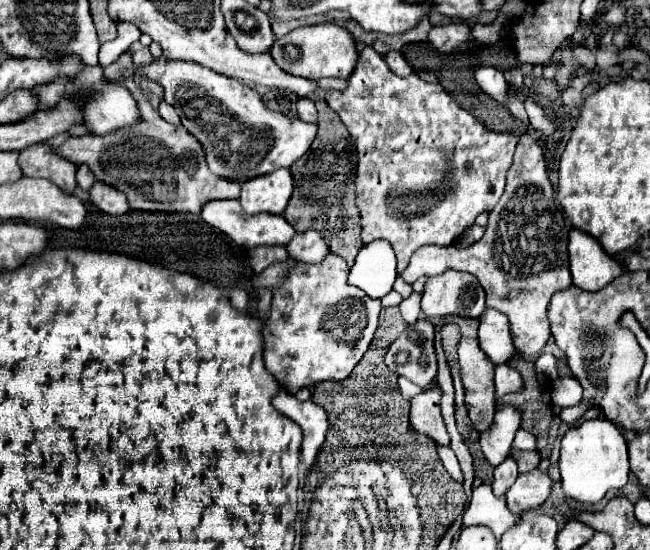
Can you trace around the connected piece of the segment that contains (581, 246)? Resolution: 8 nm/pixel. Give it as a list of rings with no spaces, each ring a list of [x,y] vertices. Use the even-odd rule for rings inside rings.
[[[577,229],[569,233],[569,263],[573,285],[585,291],[597,291],[625,273],[625,267],[607,255],[597,239]]]

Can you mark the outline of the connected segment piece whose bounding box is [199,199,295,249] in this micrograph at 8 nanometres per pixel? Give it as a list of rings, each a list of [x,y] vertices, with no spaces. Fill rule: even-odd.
[[[215,199],[213,203],[205,203],[205,207],[201,209],[201,219],[205,223],[209,223],[211,227],[219,229],[221,233],[229,235],[237,245],[241,247],[257,247],[257,245],[285,245],[289,243],[289,239],[295,235],[295,229],[285,221],[283,215],[245,215],[245,211],[241,211],[241,203],[237,203],[237,199]]]

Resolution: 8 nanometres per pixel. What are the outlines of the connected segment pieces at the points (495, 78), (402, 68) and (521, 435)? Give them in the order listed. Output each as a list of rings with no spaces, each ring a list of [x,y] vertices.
[[[477,67],[475,69],[475,79],[479,83],[479,87],[491,95],[495,101],[499,101],[501,105],[507,103],[509,99],[509,83],[505,81],[503,73],[495,67]]]
[[[389,51],[389,53],[385,55],[385,63],[387,63],[389,69],[391,69],[395,75],[399,75],[399,77],[407,77],[407,75],[413,73],[413,69],[409,67],[409,63],[403,59],[403,55],[401,55],[399,51]]]
[[[519,429],[515,435],[515,441],[513,441],[513,447],[519,451],[537,451],[537,439],[533,433]]]

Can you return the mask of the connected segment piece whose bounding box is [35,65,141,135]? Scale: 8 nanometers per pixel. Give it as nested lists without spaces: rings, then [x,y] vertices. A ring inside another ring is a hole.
[[[101,65],[97,67],[85,67],[85,71],[75,81],[59,81],[47,87],[39,87],[35,93],[39,97],[39,109],[55,107],[57,101],[63,95],[77,95],[77,93],[89,93],[89,103],[85,105],[85,123],[95,135],[107,135],[121,127],[133,127],[133,123],[141,121],[141,113],[137,111],[137,101],[131,97],[131,93],[125,87],[111,87],[105,83]]]

